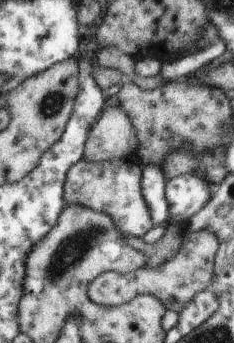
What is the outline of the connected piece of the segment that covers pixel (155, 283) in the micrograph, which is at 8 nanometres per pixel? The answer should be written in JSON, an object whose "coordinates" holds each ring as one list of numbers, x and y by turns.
{"coordinates":[[206,227,200,231,183,231,180,247,170,259,166,259,160,267,140,268,128,274,105,272,96,275,86,287,86,295,92,303,102,306,120,306,142,294,156,297,162,307,170,308,175,304,175,310,180,311,179,304,191,299,197,292,207,290,213,273,213,257,218,249,218,239]]}

